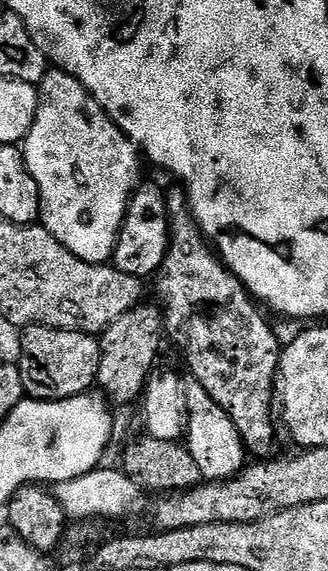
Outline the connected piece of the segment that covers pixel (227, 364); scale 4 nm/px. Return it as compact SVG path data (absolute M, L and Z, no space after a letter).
M175 187L166 192L170 246L154 280L157 294L164 299L167 339L184 348L191 379L200 383L206 394L230 414L244 439L245 449L256 458L271 457L276 444L274 393L282 340L259 312L261 309L248 287L225 266L204 231L196 225L187 192L183 187Z

